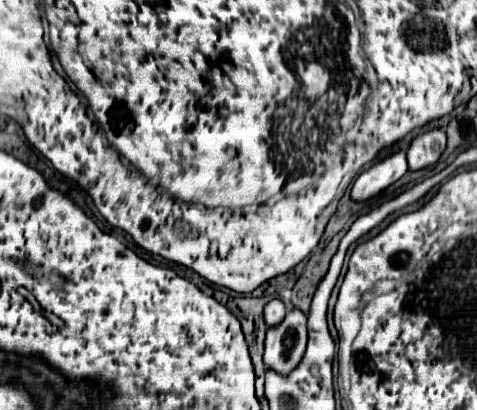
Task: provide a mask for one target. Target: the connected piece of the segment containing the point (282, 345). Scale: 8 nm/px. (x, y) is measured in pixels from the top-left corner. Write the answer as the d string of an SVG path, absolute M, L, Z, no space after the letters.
M295 306L287 312L283 322L267 328L265 338L265 366L287 374L299 364L307 344L307 316Z

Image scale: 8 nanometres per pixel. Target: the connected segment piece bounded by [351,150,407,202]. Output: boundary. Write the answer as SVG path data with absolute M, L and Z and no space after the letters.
M397 150L397 152L389 154L383 162L373 164L367 172L363 172L355 180L353 190L351 190L351 198L355 202L369 200L371 196L379 194L381 190L385 190L387 186L391 186L393 182L397 182L405 172L407 172L405 150Z

